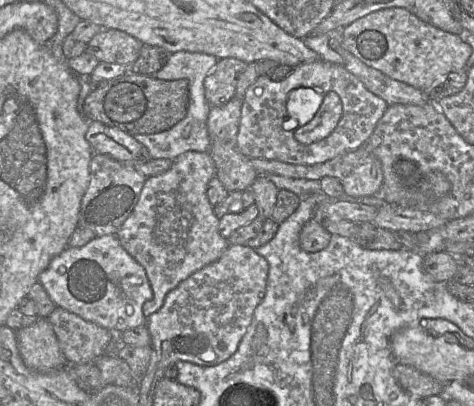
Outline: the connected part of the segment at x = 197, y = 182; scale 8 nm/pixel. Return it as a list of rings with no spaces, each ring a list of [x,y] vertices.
[[[187,151],[177,156],[167,172],[146,179],[133,212],[116,233],[122,247],[145,269],[153,290],[152,299],[143,305],[146,318],[162,307],[172,289],[196,271],[217,261],[230,244],[219,232],[219,219],[207,197],[208,183],[215,176],[216,166],[209,153]]]

